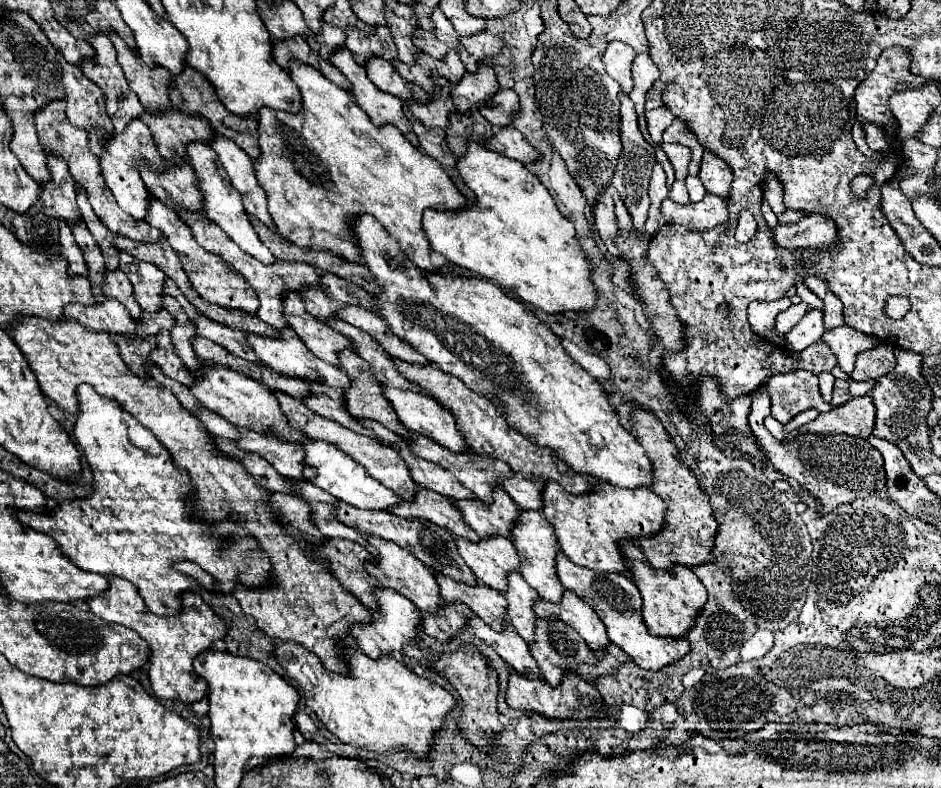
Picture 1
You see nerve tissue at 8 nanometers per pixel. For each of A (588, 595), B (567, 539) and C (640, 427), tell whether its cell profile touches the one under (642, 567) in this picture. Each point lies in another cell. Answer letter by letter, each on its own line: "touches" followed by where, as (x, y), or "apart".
A: touches (642, 614)
B: touches (628, 560)
C: touches (658, 568)

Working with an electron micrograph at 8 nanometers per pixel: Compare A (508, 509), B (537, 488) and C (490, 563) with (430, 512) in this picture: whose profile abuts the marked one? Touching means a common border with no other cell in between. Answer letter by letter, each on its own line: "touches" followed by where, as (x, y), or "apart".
A: touches (466, 521)
B: apart
C: touches (466, 539)

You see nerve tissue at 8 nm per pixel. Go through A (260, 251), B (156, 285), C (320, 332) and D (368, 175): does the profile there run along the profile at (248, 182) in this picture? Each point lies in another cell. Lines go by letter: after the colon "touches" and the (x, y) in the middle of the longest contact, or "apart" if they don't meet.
A: touches (229, 179)
B: apart
C: apart
D: touches (266, 194)

